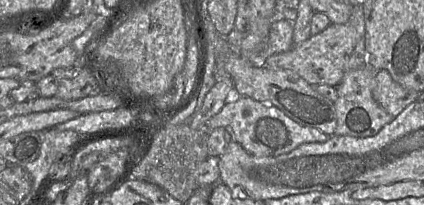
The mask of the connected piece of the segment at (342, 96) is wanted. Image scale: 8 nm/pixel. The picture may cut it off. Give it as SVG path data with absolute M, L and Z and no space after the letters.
M366 65L363 68L348 71L335 87L337 99L334 108L337 119L335 134L358 138L376 135L380 129L390 123L394 117L387 113L373 98L375 70Z

